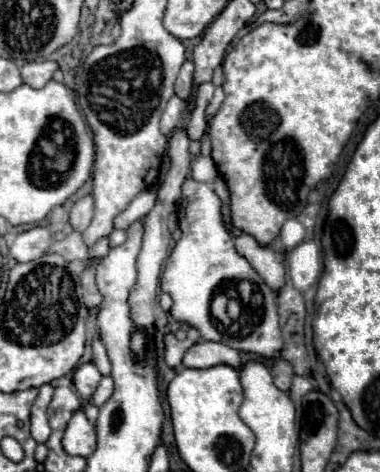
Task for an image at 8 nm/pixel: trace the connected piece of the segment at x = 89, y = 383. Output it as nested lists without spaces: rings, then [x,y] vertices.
[[[94,362],[82,364],[80,368],[76,368],[72,372],[72,384],[78,390],[78,394],[80,394],[82,400],[90,400],[92,390],[96,390],[100,378],[102,378],[102,374],[98,372],[98,368],[96,368]]]

